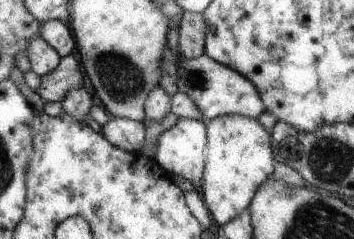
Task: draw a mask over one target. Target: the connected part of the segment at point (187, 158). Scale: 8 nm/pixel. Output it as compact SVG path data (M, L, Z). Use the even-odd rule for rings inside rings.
M189 118L180 120L161 133L157 149L157 163L169 171L191 181L197 191L203 183L205 163L205 123Z

